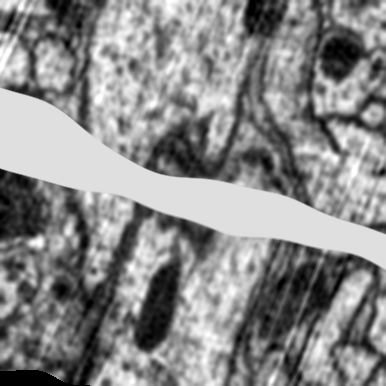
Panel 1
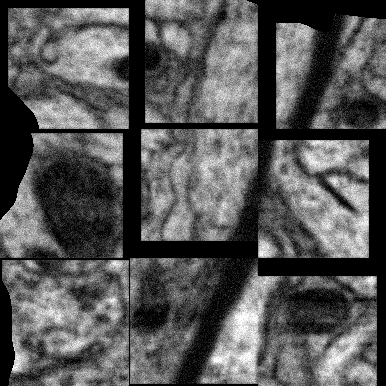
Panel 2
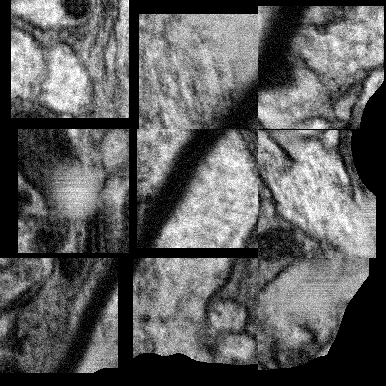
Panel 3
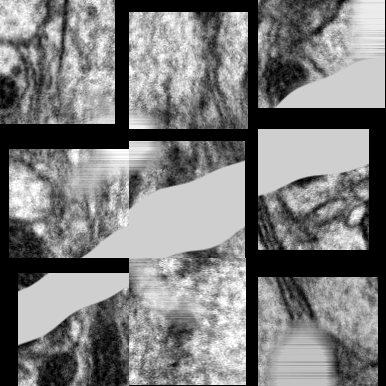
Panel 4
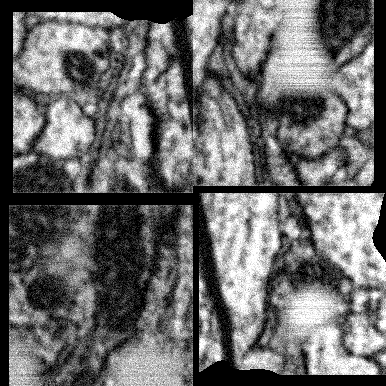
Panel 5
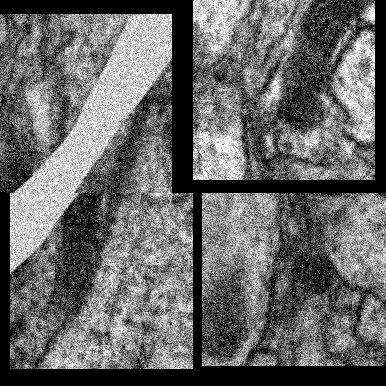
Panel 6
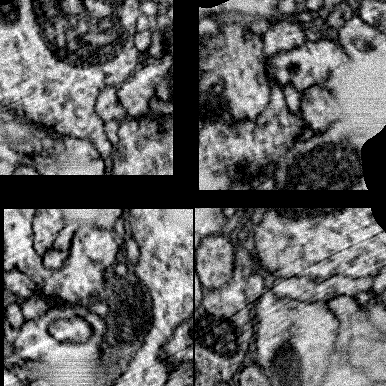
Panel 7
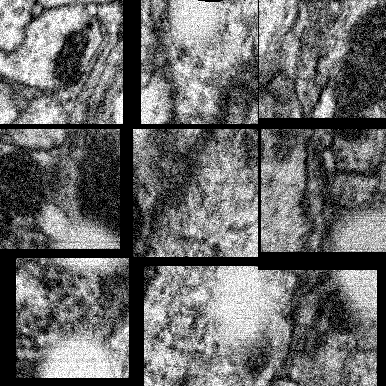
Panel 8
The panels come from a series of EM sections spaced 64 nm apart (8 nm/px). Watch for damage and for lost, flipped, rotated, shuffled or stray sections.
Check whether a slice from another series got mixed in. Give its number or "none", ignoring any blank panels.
7

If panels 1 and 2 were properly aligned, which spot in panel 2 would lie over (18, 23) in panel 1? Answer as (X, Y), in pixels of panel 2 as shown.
(88, 91)

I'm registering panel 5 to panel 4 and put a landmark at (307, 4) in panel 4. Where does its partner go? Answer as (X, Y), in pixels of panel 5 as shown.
(334, 37)

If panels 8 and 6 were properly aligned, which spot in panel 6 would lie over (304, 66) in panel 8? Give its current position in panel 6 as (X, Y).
(256, 53)

